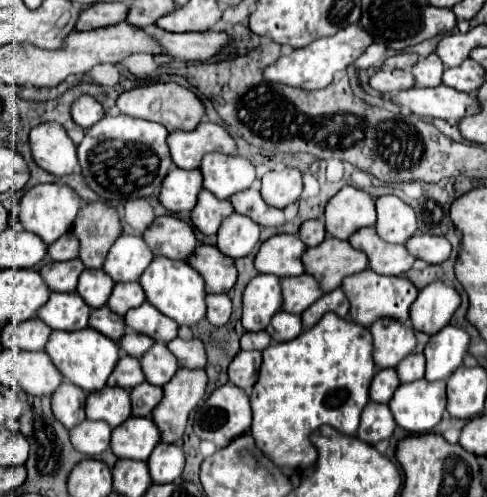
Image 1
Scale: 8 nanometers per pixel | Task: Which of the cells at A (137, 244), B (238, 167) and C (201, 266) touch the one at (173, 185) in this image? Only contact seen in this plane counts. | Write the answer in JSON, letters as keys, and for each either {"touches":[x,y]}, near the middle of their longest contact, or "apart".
{"A":"apart","B":{"touches":[202,177]},"C":"apart"}

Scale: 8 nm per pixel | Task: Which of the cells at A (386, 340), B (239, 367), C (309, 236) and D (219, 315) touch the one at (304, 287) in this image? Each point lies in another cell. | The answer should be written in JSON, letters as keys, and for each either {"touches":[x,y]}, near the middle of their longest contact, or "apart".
{"A":"apart","B":"apart","C":"apart","D":"apart"}

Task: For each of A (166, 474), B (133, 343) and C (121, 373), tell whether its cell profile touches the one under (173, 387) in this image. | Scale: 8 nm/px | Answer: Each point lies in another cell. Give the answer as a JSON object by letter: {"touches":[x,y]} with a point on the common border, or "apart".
{"A":{"touches":[167,443]},"B":"apart","C":"apart"}

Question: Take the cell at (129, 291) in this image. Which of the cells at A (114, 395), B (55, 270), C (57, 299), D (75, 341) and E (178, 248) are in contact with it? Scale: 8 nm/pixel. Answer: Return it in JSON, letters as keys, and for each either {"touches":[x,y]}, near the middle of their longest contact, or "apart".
{"A":"apart","B":"apart","C":"apart","D":"apart","E":"apart"}

